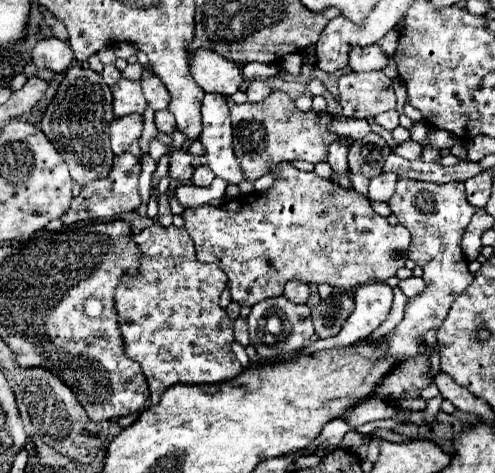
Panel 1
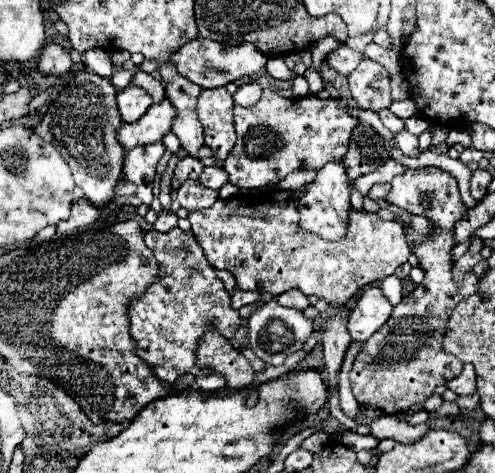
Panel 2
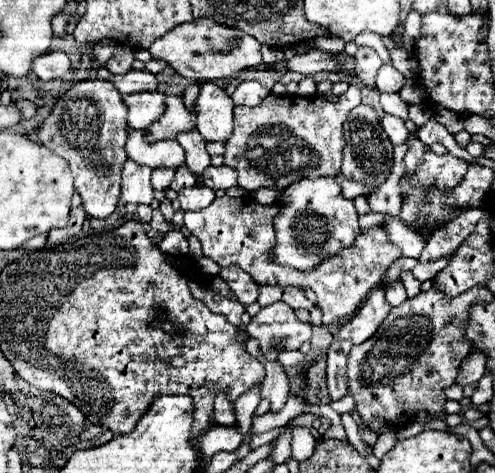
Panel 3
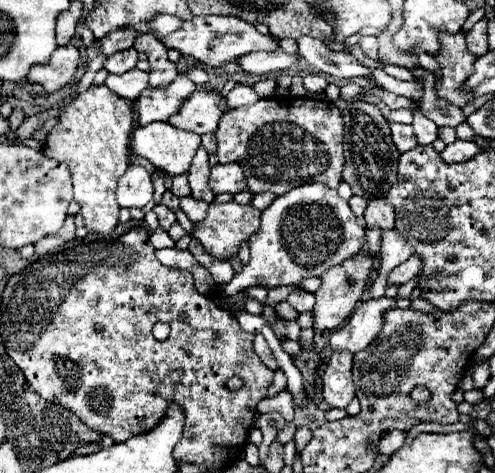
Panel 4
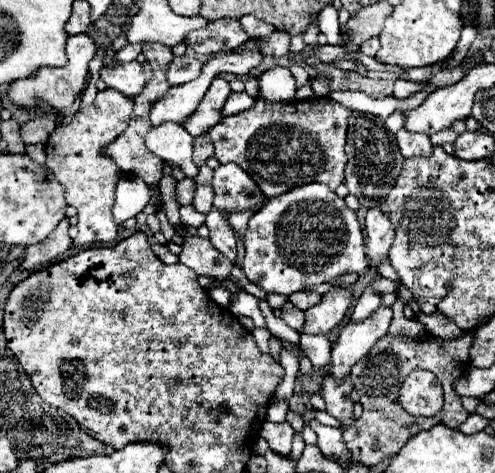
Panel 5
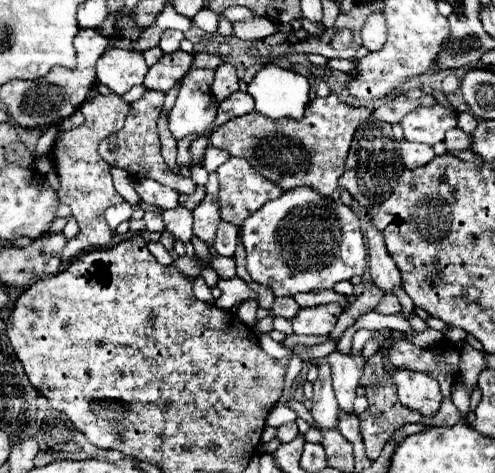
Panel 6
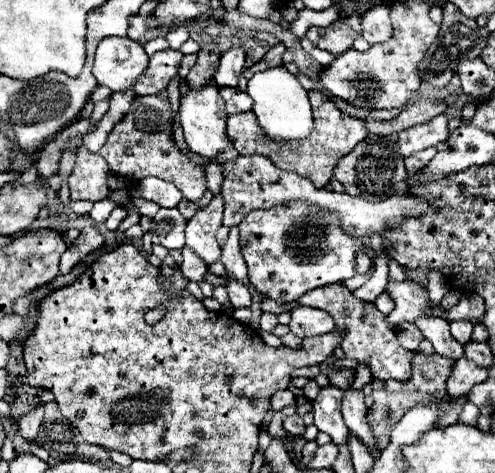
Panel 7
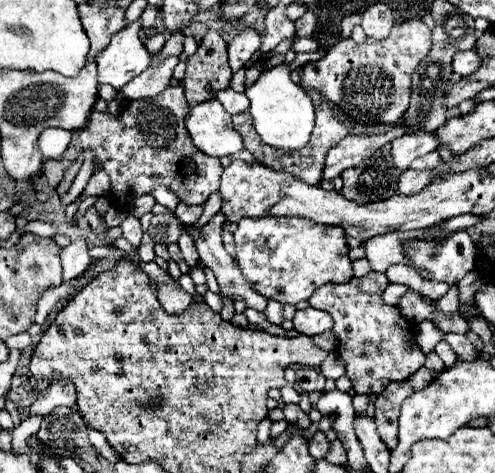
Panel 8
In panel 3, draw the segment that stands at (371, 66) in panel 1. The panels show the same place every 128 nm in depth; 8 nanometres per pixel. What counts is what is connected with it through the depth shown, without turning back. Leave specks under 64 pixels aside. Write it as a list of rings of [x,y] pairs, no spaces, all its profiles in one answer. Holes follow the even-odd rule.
[[[310,50],[302,56],[294,56],[292,60],[286,62],[290,66],[292,72],[304,74],[304,76],[312,76],[316,72],[340,72],[342,64],[334,60],[334,56],[330,52],[322,52],[322,50]]]

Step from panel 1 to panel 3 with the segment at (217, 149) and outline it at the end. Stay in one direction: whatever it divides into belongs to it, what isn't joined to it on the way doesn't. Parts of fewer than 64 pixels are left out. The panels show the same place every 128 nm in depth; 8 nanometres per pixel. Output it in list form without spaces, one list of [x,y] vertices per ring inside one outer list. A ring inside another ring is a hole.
[[[204,82],[196,100],[196,130],[208,142],[226,142],[232,136],[234,102],[222,86]]]

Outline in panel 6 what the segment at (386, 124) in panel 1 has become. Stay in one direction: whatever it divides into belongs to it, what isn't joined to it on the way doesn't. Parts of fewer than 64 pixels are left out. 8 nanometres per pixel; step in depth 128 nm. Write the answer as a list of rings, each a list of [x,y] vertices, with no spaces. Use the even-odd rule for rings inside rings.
[[[402,140],[400,146],[402,146],[402,160],[408,168],[424,166],[436,156],[434,148],[428,144],[408,144],[406,140]]]

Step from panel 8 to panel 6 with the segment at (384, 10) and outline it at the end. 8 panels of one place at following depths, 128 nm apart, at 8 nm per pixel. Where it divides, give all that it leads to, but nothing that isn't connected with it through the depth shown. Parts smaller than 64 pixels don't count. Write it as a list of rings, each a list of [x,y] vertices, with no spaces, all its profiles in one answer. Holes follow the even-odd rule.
[[[372,14],[362,30],[362,40],[364,46],[374,52],[380,50],[386,42],[386,24],[384,24],[384,14]]]

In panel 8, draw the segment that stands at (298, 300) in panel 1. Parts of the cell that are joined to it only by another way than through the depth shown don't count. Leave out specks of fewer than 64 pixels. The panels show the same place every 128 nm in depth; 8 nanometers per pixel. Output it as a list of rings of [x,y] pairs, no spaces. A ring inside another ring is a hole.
[[[370,272],[364,278],[352,278],[344,284],[328,284],[310,296],[310,306],[328,312],[334,318],[338,336],[338,356],[346,362],[346,376],[358,394],[380,394],[386,384],[406,380],[424,366],[424,352],[416,344],[416,326],[400,316],[396,306],[382,302],[382,292],[388,278],[380,272]]]

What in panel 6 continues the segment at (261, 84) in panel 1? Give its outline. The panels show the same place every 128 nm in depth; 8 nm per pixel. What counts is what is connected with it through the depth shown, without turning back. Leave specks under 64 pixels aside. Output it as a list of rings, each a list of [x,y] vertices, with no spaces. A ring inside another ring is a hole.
[[[234,92],[232,96],[228,96],[220,106],[218,106],[218,114],[216,114],[216,124],[212,124],[212,128],[236,118],[236,116],[244,116],[248,112],[254,110],[252,104],[252,96],[248,92]],[[187,136],[186,138],[177,142],[177,165],[179,167],[190,167],[191,159],[190,159],[190,150],[189,146],[196,140],[198,136]]]

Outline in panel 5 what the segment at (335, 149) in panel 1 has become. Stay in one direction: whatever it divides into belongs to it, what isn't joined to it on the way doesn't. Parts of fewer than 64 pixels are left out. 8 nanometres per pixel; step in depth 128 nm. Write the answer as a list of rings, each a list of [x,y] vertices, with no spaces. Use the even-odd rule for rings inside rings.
[[[304,184],[292,188],[286,194],[266,200],[266,204],[250,218],[246,230],[246,254],[242,262],[242,272],[246,278],[266,292],[276,294],[294,294],[304,290],[306,286],[332,282],[334,278],[348,274],[348,272],[362,272],[368,266],[368,258],[364,256],[364,236],[358,224],[356,212],[346,206],[342,198],[336,196],[326,184]],[[220,286],[220,288],[212,288],[208,294],[210,294],[210,298],[212,298],[216,304],[220,304],[220,306],[228,306],[228,304],[230,304],[230,300],[228,300],[228,298],[230,298],[230,292],[228,292],[226,288],[222,288],[222,286]]]

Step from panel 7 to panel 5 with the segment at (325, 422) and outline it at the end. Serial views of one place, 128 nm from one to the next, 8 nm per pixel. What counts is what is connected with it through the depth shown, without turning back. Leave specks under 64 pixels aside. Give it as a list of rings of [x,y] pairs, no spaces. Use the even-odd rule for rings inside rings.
[[[306,334],[306,340],[300,340],[300,348],[306,352],[306,356],[312,360],[314,370],[330,372],[330,340],[324,334],[310,336]]]

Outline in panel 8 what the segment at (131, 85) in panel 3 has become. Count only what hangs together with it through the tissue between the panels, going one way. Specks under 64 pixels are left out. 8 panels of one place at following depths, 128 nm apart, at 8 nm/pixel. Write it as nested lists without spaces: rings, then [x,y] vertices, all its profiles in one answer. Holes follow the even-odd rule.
[[[140,20],[128,24],[122,32],[112,36],[110,46],[98,52],[96,62],[100,84],[110,84],[116,90],[120,90],[134,76],[148,68],[150,54],[138,38],[140,28],[142,28]]]

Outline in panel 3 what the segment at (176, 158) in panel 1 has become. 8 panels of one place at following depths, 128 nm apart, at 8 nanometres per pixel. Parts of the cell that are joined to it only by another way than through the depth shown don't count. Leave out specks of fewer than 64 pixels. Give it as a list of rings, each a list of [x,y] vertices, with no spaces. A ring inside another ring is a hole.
[[[180,166],[180,168],[176,170],[176,176],[174,176],[170,188],[176,190],[176,192],[180,192],[182,188],[188,188],[188,186],[192,186],[192,184],[196,184],[196,174],[190,172],[188,166]]]

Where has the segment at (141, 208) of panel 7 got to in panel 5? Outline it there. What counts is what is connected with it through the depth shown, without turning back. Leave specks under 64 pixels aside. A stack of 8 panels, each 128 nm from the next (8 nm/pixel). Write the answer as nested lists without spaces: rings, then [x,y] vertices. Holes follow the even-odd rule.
[[[102,90],[96,94],[94,102],[80,108],[68,124],[54,128],[46,142],[46,166],[54,172],[56,180],[66,188],[66,200],[78,210],[78,238],[74,246],[84,246],[92,242],[114,242],[116,222],[112,220],[114,186],[120,176],[118,164],[106,154],[106,146],[116,140],[124,128],[128,128],[132,114],[132,98],[116,92]]]

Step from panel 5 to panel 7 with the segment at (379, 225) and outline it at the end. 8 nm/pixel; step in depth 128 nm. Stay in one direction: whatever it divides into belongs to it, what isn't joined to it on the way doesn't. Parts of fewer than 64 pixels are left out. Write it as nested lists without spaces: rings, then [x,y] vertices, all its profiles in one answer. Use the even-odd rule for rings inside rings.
[[[388,282],[384,292],[388,292],[396,308],[388,316],[388,326],[396,328],[402,320],[414,322],[420,316],[426,316],[430,306],[428,306],[428,292],[420,288],[416,282]]]

